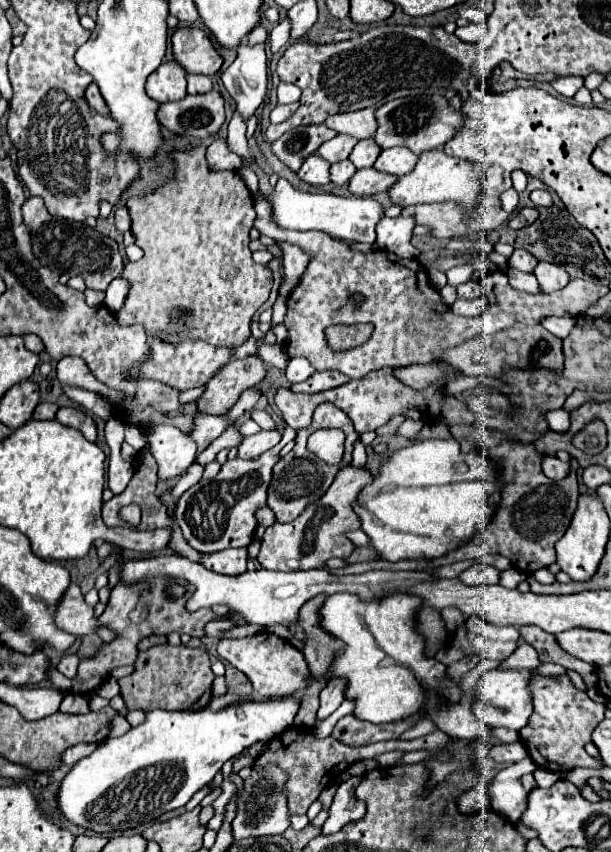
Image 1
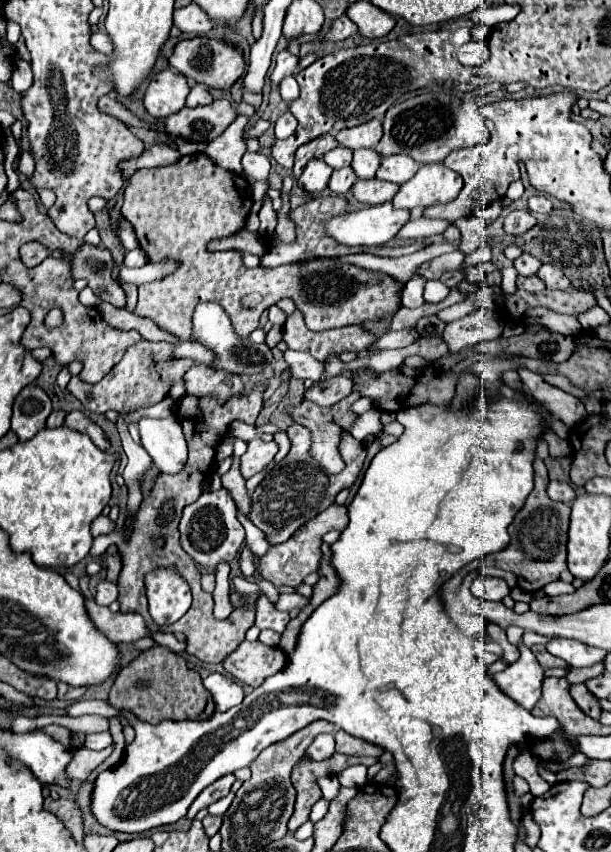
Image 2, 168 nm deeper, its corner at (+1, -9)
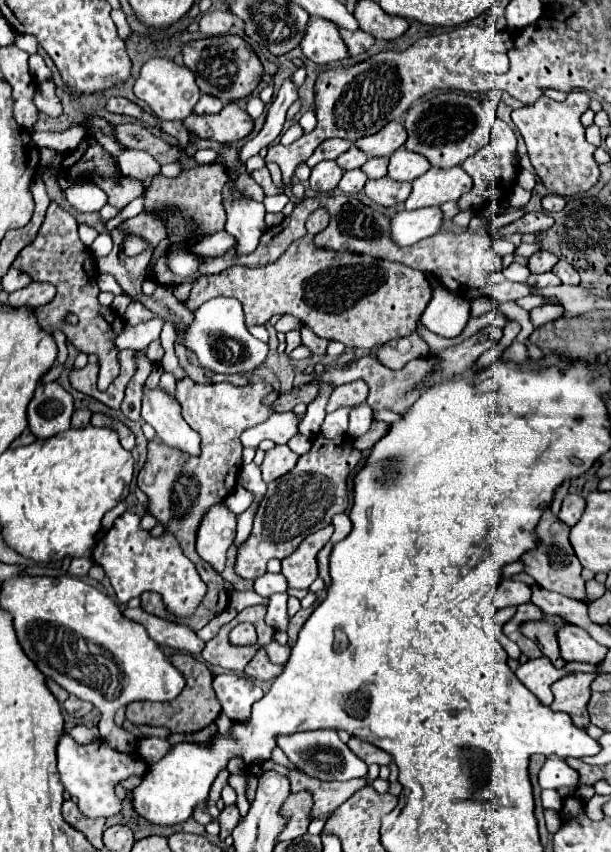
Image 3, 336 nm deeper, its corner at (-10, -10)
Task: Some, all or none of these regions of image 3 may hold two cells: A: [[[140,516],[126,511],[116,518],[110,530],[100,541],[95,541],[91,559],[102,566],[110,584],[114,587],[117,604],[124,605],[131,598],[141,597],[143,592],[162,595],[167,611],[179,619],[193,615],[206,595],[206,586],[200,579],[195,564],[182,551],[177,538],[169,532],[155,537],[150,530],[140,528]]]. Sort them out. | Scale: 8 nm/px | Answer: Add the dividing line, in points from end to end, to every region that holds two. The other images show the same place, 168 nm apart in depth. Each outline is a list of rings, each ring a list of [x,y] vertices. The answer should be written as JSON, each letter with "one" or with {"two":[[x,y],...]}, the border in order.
{"A":"one"}

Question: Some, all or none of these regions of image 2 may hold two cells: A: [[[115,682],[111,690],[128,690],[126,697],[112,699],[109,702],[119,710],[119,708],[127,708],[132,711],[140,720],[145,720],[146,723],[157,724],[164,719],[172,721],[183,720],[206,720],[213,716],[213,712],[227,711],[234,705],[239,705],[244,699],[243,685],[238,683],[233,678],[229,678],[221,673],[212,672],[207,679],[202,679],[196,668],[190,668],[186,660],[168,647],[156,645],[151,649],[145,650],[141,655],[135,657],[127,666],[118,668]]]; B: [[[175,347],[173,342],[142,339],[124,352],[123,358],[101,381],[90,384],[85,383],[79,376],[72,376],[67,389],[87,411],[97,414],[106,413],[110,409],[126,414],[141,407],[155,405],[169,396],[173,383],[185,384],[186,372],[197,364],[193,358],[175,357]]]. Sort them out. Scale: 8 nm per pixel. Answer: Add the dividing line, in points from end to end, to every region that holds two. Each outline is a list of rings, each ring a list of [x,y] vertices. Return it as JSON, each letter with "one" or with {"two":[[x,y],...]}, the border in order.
{"A":{"two":[[203,679],[202,684],[210,692],[216,709]]},"B":"one"}

